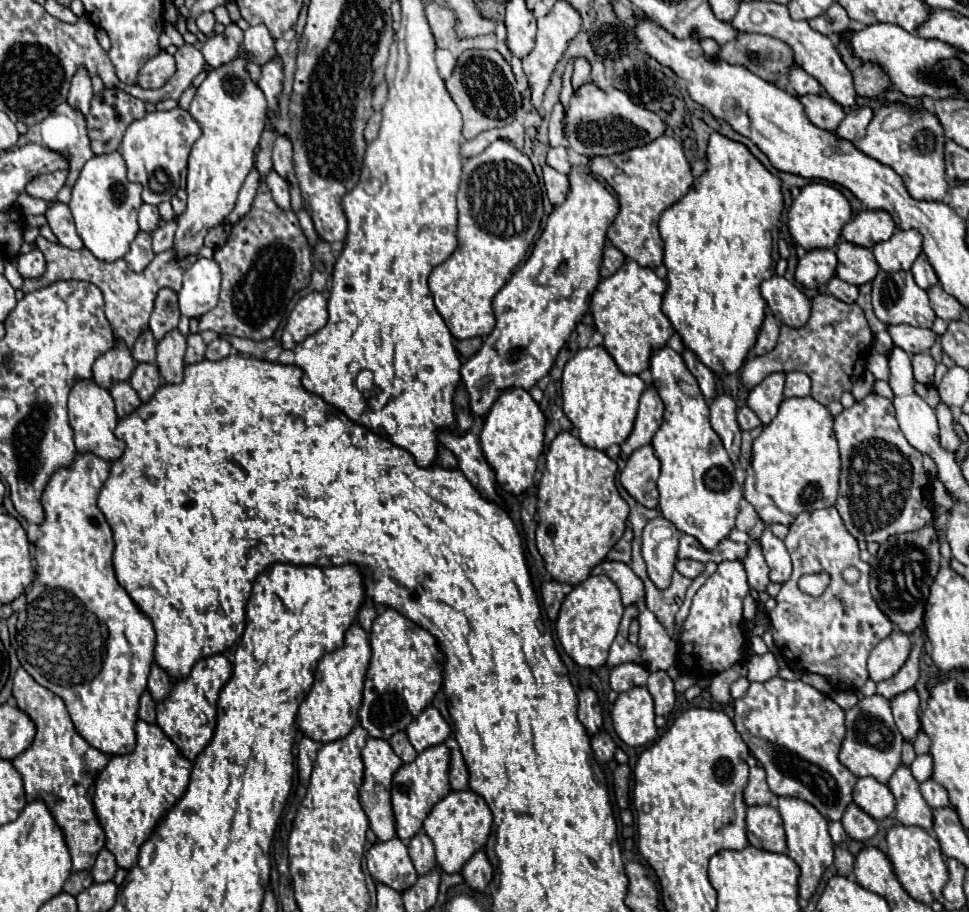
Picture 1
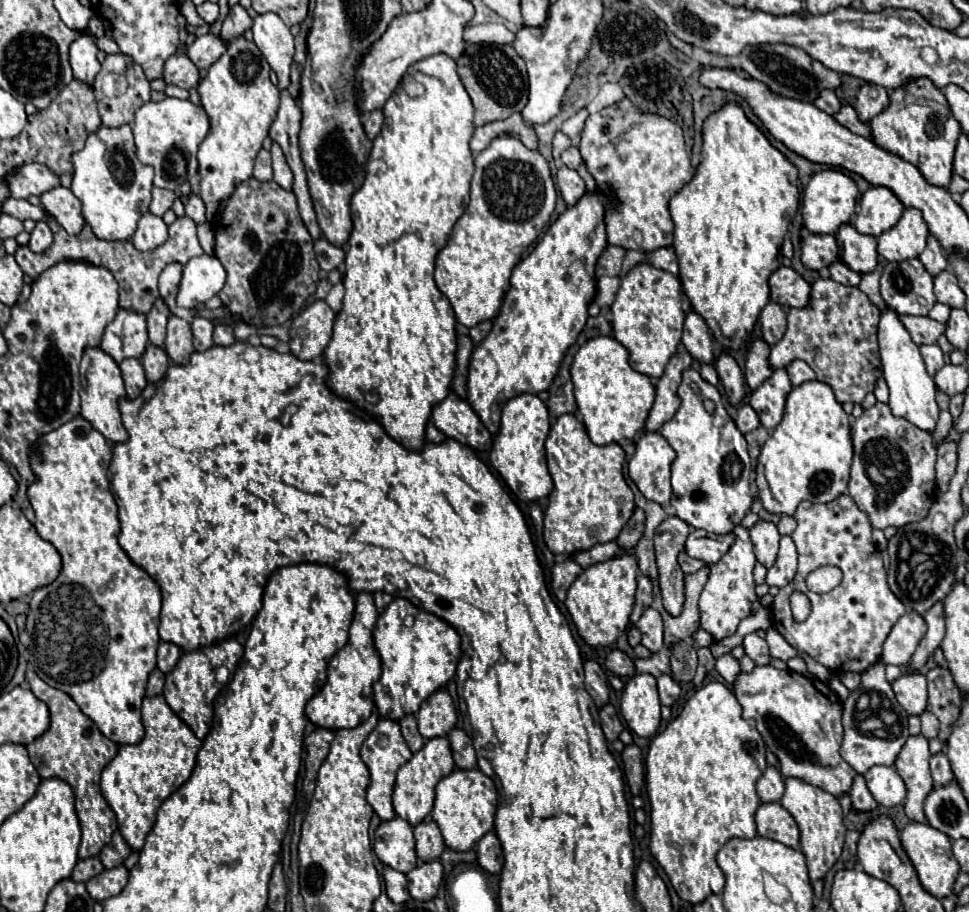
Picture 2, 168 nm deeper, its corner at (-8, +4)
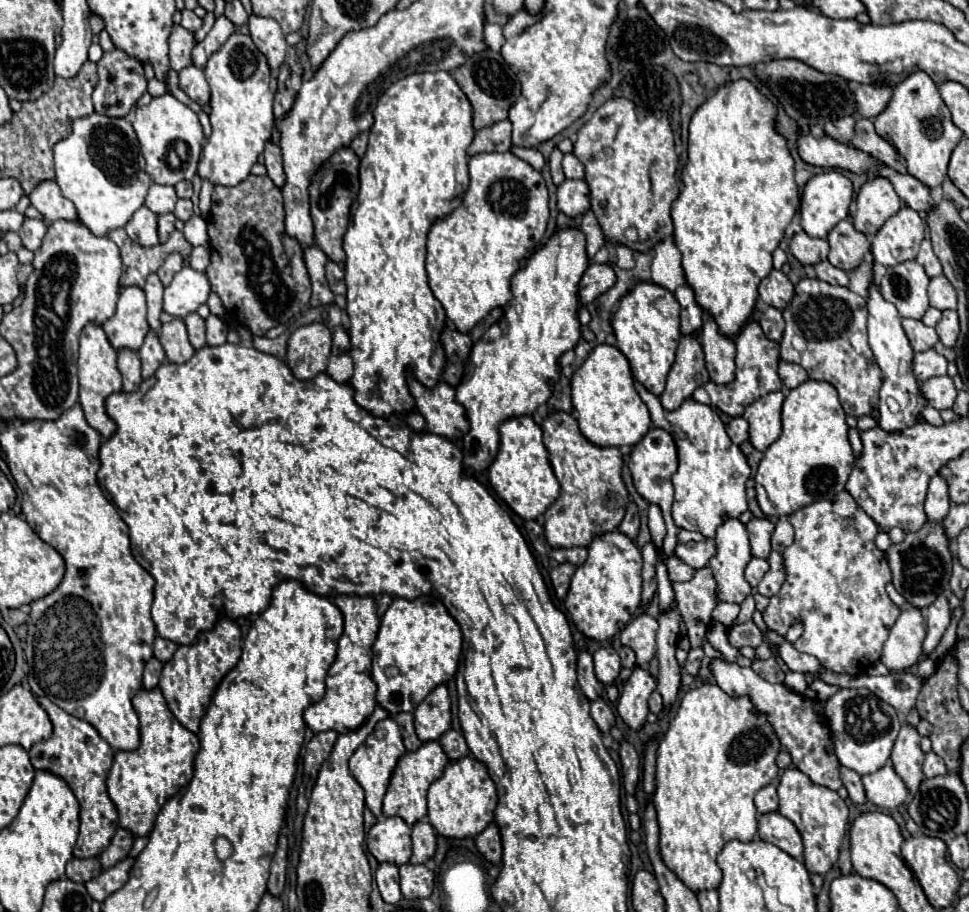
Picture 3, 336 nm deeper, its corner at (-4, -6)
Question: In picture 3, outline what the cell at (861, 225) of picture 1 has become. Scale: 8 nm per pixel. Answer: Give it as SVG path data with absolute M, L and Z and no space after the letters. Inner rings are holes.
M885 178L867 180L859 190L855 204L857 212L853 216L853 226L863 234L875 234L901 208L899 196Z

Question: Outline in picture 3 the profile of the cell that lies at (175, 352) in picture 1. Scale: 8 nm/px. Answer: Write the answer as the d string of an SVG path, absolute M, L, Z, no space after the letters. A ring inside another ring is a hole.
M173 320L169 324L163 324L159 340L161 340L161 346L167 354L167 360L173 364L187 362L195 354L193 346L187 340L185 324L181 320Z

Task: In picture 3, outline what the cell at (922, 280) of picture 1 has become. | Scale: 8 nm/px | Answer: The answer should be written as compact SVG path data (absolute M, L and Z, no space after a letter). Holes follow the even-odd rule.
M925 238L925 240L921 242L917 262L925 268L925 272L927 272L927 276L929 276L929 278L933 278L933 276L941 276L941 274L943 274L941 264L939 264L939 260L937 260L937 256L935 256L933 248L931 248L931 240L929 240L929 238Z

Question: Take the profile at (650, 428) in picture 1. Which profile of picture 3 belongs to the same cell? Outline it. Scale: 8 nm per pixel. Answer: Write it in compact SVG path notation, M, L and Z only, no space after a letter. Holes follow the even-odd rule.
M699 334L681 336L679 348L675 354L675 362L667 376L665 392L659 396L661 406L665 410L677 410L685 398L693 394L693 390L701 384L709 382L709 374L705 370L703 350L699 342Z

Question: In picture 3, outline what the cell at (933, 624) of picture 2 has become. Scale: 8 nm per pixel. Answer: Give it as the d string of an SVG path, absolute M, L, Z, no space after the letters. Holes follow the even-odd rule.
M939 596L929 608L927 608L927 636L923 642L923 654L931 654L935 646L939 644L941 636L945 634L951 618L951 608L945 596Z

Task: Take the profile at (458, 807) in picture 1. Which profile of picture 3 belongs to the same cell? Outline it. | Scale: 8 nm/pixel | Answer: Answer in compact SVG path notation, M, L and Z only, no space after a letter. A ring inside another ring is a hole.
M473 756L449 762L443 776L429 786L429 822L445 838L475 838L491 822L497 806L497 790L485 766Z

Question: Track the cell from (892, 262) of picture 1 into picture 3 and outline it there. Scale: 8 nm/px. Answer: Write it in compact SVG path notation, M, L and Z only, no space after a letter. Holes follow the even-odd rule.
M903 206L883 224L883 228L871 240L875 262L883 266L895 266L907 260L915 260L919 244L923 240L923 230L923 218L915 210Z

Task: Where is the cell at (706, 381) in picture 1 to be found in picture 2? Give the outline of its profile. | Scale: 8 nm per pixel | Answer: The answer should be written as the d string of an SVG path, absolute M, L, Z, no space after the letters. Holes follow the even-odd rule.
M689 310L687 318L685 318L685 326L683 326L683 344L685 348L691 352L691 356L697 360L697 362L703 362L703 364L709 364L713 362L713 338L711 338L711 332L705 324L705 320Z

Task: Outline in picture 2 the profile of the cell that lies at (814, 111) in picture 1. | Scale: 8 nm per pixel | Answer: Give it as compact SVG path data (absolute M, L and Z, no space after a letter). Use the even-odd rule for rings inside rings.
M845 104L841 108L841 112L837 112L835 120L839 124L843 124L845 128L849 128L853 134L859 134L863 138L871 138L871 126L869 126L869 122L861 122L859 116L857 116L857 112L849 104Z

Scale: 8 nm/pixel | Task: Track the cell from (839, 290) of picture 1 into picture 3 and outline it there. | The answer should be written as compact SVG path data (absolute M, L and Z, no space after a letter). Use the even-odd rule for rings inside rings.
M823 260L823 262L815 264L815 272L817 272L817 278L823 280L823 282L829 282L833 286L849 286L847 274L843 270L831 266L829 260Z

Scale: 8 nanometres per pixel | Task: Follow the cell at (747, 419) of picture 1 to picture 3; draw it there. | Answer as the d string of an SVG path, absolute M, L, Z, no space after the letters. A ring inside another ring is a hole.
M741 416L733 418L733 420L729 422L729 426L727 426L727 434L729 434L729 438L731 438L735 444L741 444L741 442L749 440L749 426L747 426L745 418L741 418Z

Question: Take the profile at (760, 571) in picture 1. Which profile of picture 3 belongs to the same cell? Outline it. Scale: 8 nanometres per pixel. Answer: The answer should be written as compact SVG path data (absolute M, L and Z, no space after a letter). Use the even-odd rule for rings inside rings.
M753 518L747 524L749 532L749 542L751 542L751 552L755 558L767 560L771 554L771 534L773 534L773 522L767 518Z

